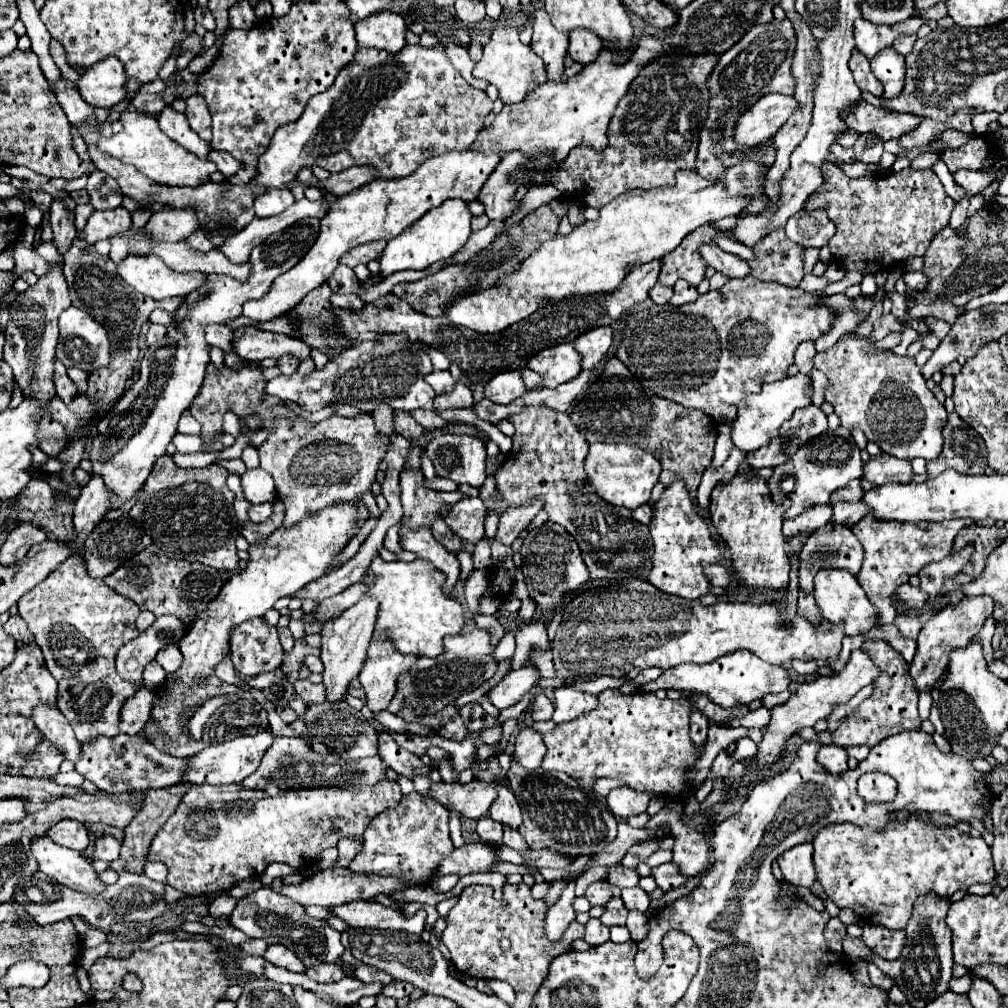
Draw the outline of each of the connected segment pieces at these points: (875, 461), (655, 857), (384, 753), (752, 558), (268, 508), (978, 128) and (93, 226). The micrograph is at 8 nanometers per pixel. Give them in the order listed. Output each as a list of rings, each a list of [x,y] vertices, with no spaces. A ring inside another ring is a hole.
[[[891,454],[871,456],[869,462],[863,464],[863,478],[875,484],[885,482],[901,482],[907,484],[911,480],[911,464],[907,460],[895,460]]]
[[[657,850],[657,852],[653,852],[653,854],[647,858],[647,864],[649,864],[651,868],[655,868],[655,866],[659,866],[659,864],[663,864],[663,862],[671,862],[671,858],[673,858],[673,852],[671,852],[671,850]]]
[[[389,732],[379,734],[379,756],[381,760],[401,776],[415,778],[419,774],[429,774],[429,768],[423,766],[421,758],[399,748]]]
[[[737,474],[729,484],[713,490],[709,512],[719,538],[731,550],[731,564],[737,582],[749,590],[785,592],[791,568],[785,554],[785,536],[781,532],[783,506],[771,500],[767,482],[763,478],[747,480],[743,474]]]
[[[265,502],[265,504],[257,504],[249,508],[249,520],[251,522],[265,522],[273,512],[273,504]]]
[[[989,112],[989,114],[977,114],[975,118],[973,118],[973,132],[975,132],[975,136],[979,136],[979,132],[987,132],[987,126],[991,124],[991,122],[995,122],[997,120],[997,112]]]
[[[119,206],[115,210],[107,210],[107,212],[93,212],[81,232],[81,236],[89,242],[95,244],[99,240],[123,234],[125,230],[129,230],[131,226],[131,214]]]

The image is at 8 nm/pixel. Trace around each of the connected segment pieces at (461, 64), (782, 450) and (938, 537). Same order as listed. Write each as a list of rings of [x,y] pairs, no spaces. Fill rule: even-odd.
[[[445,42],[443,48],[445,48],[445,54],[447,54],[447,58],[451,60],[451,64],[459,70],[459,74],[463,76],[463,80],[465,80],[469,86],[473,86],[473,88],[477,88],[477,90],[485,90],[485,88],[489,86],[485,80],[475,80],[475,78],[471,76],[471,70],[473,70],[475,62],[469,58],[467,48],[463,48],[463,46],[459,46],[459,44],[453,44],[453,42]]]
[[[813,404],[799,408],[799,412],[795,412],[795,416],[787,420],[787,424],[783,424],[783,428],[779,430],[779,436],[771,440],[771,444],[767,444],[765,448],[749,452],[745,462],[753,470],[759,470],[765,466],[769,468],[779,466],[791,454],[795,454],[799,446],[803,446],[807,440],[819,436],[825,430],[827,430],[827,416],[821,412],[821,408]]]
[[[867,514],[859,524],[851,526],[855,536],[865,548],[863,568],[857,574],[859,584],[865,588],[869,600],[879,608],[879,622],[891,624],[897,616],[895,612],[895,590],[907,582],[911,576],[919,574],[927,564],[939,562],[951,554],[955,534],[973,524],[971,520],[943,520],[943,522],[897,522],[879,520],[875,514]]]

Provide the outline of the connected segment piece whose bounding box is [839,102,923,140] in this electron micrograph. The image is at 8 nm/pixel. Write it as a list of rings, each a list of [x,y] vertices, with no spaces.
[[[867,102],[853,104],[849,110],[841,110],[839,116],[847,124],[847,128],[855,132],[875,132],[883,140],[891,140],[891,138],[899,138],[901,134],[907,134],[915,130],[923,120],[921,116],[911,112],[899,114],[887,108],[875,108]]]

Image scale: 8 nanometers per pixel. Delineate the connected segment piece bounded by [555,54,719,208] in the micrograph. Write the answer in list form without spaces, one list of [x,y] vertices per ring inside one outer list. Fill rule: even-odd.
[[[663,54],[637,74],[637,78],[629,84],[629,92],[619,100],[615,114],[609,124],[609,146],[617,144],[633,144],[639,148],[607,148],[601,152],[595,152],[591,148],[575,148],[569,152],[567,160],[561,164],[563,170],[571,172],[571,178],[557,178],[557,190],[561,194],[571,194],[575,200],[583,202],[583,206],[593,206],[601,208],[607,202],[615,200],[615,196],[621,196],[623,192],[631,188],[639,190],[651,190],[659,186],[671,186],[675,184],[675,172],[681,168],[695,168],[695,158],[697,158],[697,146],[699,146],[699,132],[707,120],[707,110],[709,110],[709,98],[707,98],[707,78],[713,72],[713,66],[717,64],[719,56],[717,54],[701,54],[701,56],[691,56],[691,54]],[[671,120],[677,122],[677,130],[671,130]],[[667,132],[687,132],[685,138],[667,138]],[[667,158],[679,158],[679,164],[665,164]]]

